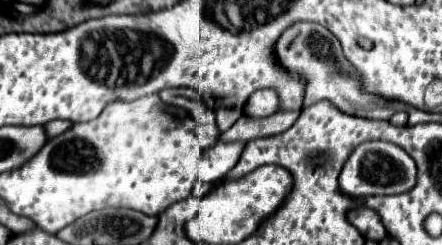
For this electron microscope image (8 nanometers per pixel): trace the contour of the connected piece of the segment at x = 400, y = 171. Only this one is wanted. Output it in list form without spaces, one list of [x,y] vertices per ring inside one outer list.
[[[365,141],[361,143],[351,157],[347,159],[339,185],[351,197],[369,197],[369,195],[395,195],[411,191],[417,183],[417,167],[415,161],[399,147],[387,141]]]

